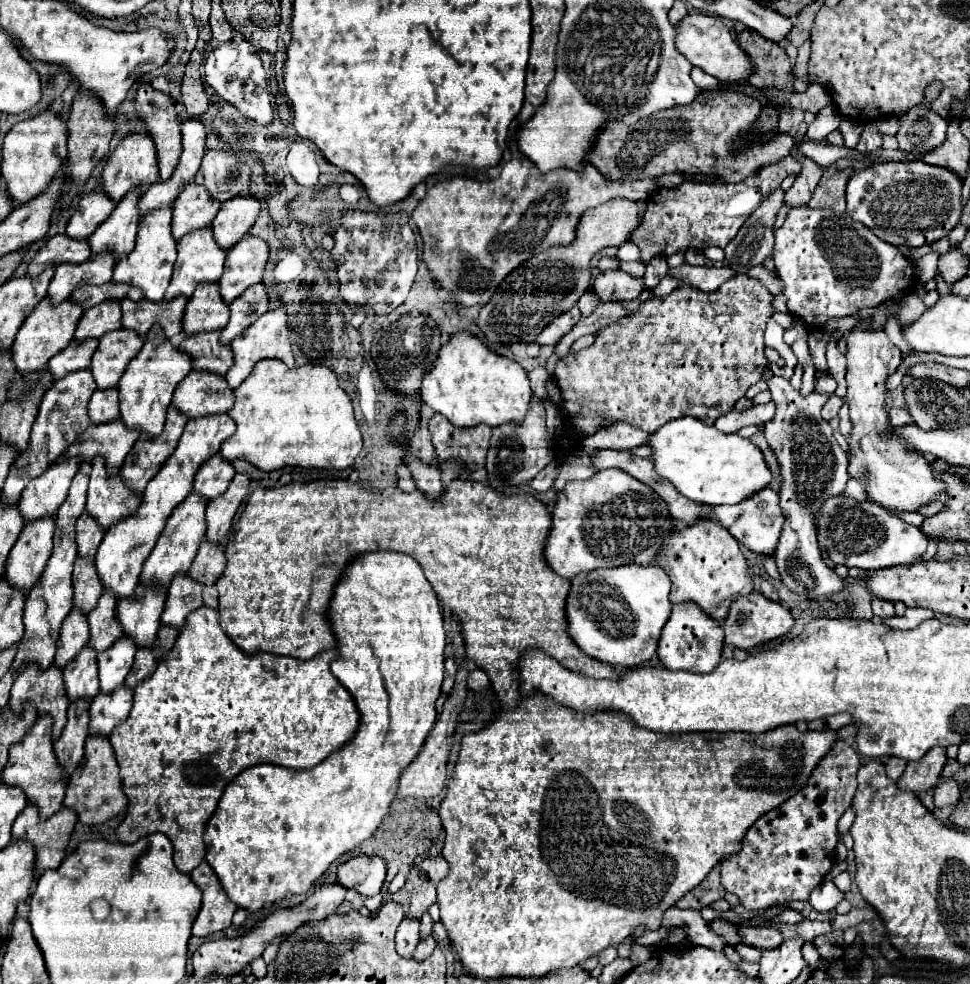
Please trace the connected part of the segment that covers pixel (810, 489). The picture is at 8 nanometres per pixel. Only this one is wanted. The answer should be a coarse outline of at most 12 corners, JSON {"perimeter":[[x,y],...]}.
{"perimeter":[[768,379],[764,437],[786,519],[780,581],[810,599],[844,583],[822,559],[816,519],[850,479],[820,419],[828,395]]}

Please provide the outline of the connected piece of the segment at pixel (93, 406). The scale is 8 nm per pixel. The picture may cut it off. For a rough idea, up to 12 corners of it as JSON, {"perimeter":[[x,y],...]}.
{"perimeter":[[96,389],[88,403],[92,425],[118,419],[114,389]]}

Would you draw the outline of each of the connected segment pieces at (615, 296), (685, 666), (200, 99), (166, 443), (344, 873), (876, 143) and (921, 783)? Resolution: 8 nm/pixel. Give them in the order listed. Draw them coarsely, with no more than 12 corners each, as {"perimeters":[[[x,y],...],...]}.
{"perimeters":[[[600,271],[592,283],[600,301],[636,299],[644,277]],[[672,605],[656,653],[666,669],[708,673],[722,623]],[[182,79],[182,103],[192,117],[208,109],[202,79]],[[168,407],[156,439],[138,437],[120,479],[138,495],[176,449],[186,421]],[[356,857],[338,867],[338,883],[360,895],[380,893],[386,863]],[[864,129],[856,151],[870,153],[882,147],[876,129]],[[932,747],[924,759],[908,763],[896,783],[904,791],[936,785],[946,749]]]}

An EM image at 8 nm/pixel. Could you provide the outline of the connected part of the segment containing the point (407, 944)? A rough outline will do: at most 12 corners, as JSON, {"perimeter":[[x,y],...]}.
{"perimeter":[[404,919],[396,933],[396,951],[412,957],[420,941],[420,919]]}

